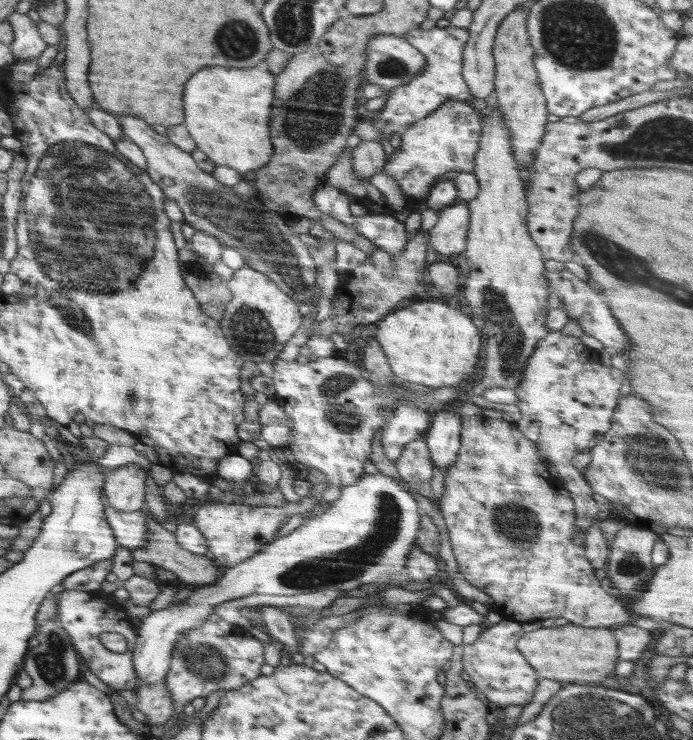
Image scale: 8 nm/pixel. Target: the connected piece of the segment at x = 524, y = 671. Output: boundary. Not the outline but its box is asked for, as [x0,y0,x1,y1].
[462,619,540,708]

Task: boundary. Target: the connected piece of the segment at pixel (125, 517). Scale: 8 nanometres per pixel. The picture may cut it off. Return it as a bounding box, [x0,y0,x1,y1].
[102,492,150,549]

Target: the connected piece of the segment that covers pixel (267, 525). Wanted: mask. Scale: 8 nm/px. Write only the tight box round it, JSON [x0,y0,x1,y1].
[193,495,320,568]

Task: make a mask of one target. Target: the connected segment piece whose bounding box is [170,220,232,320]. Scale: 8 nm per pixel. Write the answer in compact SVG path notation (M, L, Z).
M170 221L172 237L178 249L182 278L196 296L196 300L200 302L202 312L208 314L210 318L222 320L224 308L232 300L232 292L228 290L227 282L222 281L214 272L213 265L192 249L186 248L187 241L181 230L182 224L181 221Z

